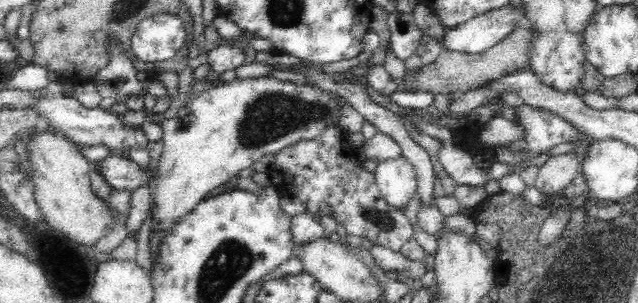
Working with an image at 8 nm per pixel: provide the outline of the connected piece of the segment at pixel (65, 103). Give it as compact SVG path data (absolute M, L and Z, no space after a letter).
M52 88L39 90L43 91L43 99L35 105L33 109L39 112L39 116L46 121L46 124L53 125L61 129L67 138L74 143L85 143L89 146L103 146L111 151L114 150L119 155L127 154L131 161L135 161L143 170L147 170L150 165L149 149L147 144L150 142L143 132L142 127L131 127L125 125L119 115L112 113L111 110L86 109L78 103L76 98L63 97Z

